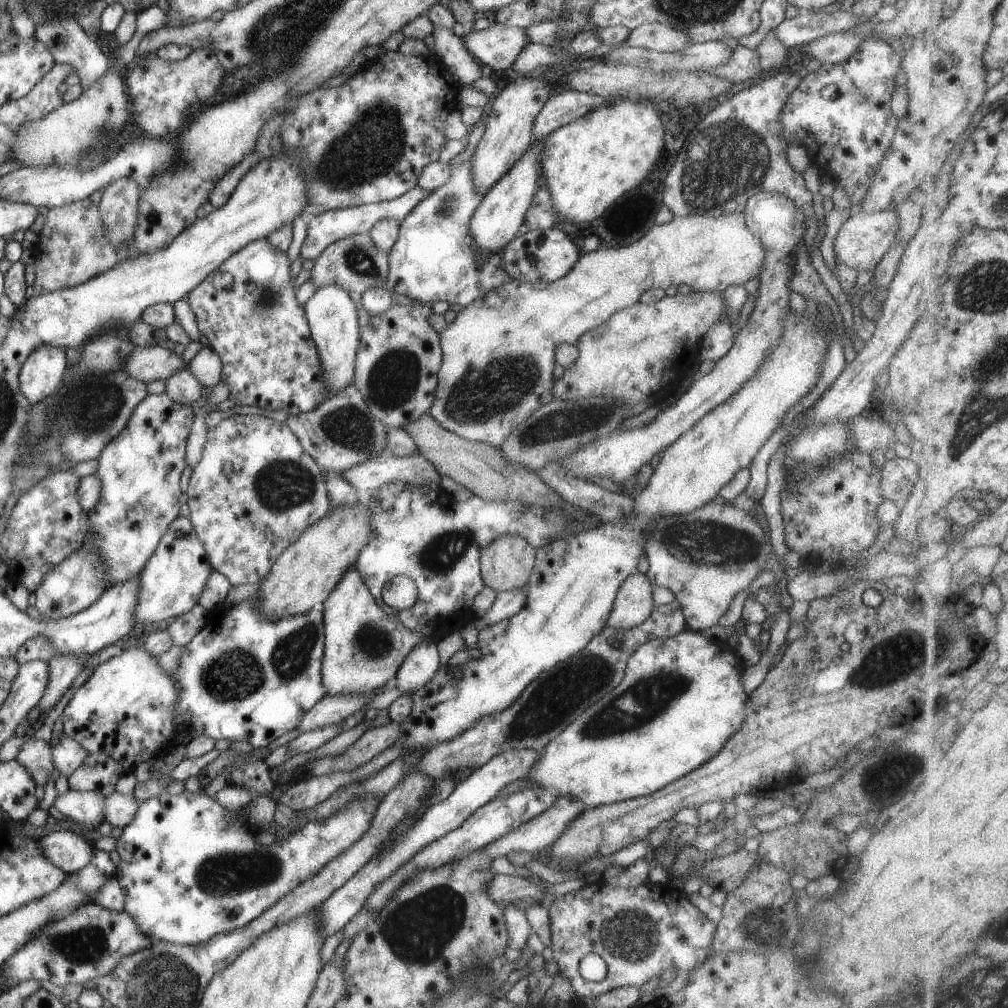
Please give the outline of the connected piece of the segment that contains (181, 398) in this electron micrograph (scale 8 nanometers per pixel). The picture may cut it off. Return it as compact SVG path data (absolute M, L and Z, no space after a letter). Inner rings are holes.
M187 366L174 372L164 381L164 392L177 404L193 408L193 402L204 396L201 392L202 387Z

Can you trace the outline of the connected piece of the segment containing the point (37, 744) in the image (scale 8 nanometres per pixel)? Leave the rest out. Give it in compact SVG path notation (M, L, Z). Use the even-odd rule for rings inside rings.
M29 738L19 750L15 760L20 762L34 779L34 784L41 785L55 772L50 753L50 745L42 740Z

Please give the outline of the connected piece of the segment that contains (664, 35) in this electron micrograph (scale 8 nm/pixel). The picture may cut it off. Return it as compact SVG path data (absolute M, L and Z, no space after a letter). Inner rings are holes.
M641 23L629 31L623 44L651 49L658 53L674 53L691 45L687 34L661 23Z

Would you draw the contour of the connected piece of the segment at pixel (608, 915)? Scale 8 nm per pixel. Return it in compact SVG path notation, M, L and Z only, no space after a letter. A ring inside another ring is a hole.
M601 880L584 883L576 891L552 900L548 906L550 918L550 946L553 960L558 964L559 976L567 979L574 990L576 1000L595 998L608 990L633 985L640 986L649 978L661 974L666 968L674 966L680 974L687 974L695 965L708 956L716 923L711 922L699 912L686 898L683 890L669 887L669 884L648 882L636 887L614 887ZM589 953L601 956L606 964L605 976L597 982L581 978L577 965Z

